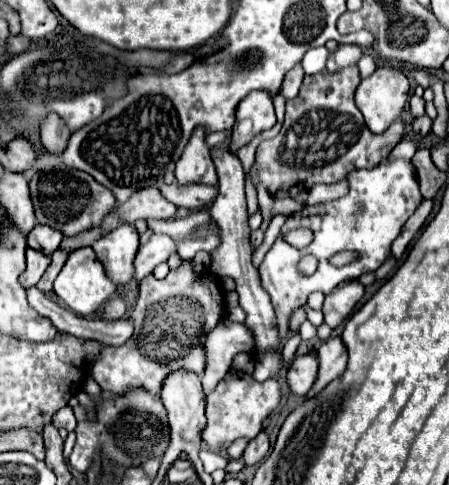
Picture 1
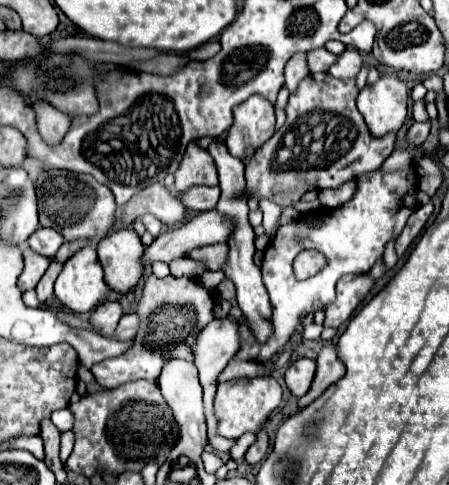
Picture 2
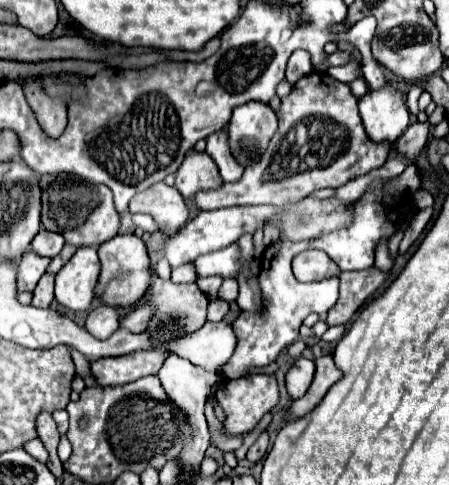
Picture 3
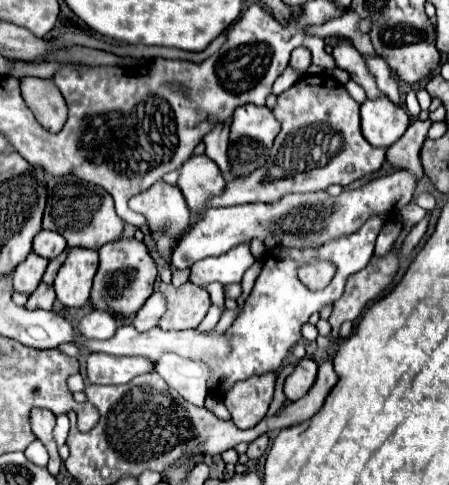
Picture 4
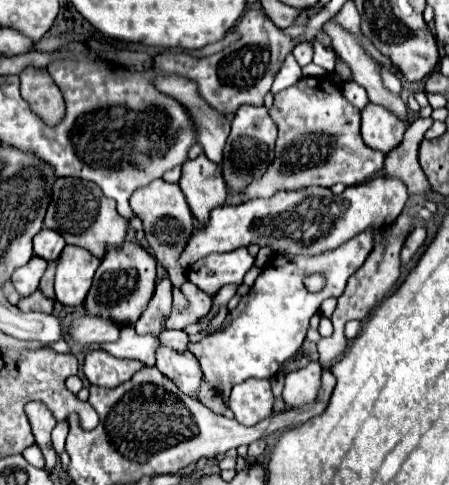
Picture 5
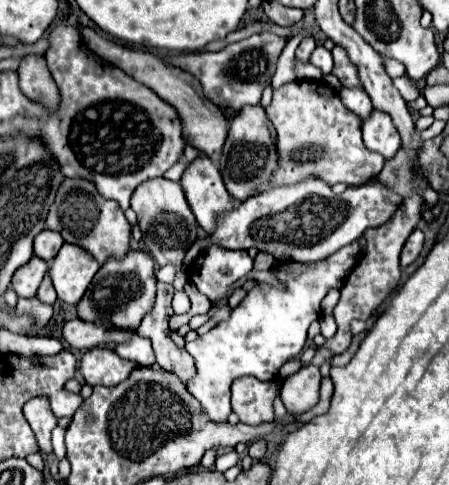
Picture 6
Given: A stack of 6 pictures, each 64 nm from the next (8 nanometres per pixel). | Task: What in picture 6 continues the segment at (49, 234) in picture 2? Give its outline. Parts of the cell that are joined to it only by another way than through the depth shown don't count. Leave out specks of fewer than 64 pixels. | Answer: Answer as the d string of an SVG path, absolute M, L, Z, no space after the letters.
M42 230L34 240L34 254L46 262L52 262L62 244L64 244L64 240L60 234L56 234L52 230Z

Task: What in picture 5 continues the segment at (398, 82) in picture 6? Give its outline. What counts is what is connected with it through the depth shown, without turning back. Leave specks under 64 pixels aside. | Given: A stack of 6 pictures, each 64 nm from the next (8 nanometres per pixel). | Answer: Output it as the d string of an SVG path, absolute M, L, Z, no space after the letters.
M382 70L382 78L384 78L386 88L390 88L390 90L392 90L392 92L396 92L396 94L400 94L400 90L402 90L402 80L400 80L400 76L390 74L390 72Z

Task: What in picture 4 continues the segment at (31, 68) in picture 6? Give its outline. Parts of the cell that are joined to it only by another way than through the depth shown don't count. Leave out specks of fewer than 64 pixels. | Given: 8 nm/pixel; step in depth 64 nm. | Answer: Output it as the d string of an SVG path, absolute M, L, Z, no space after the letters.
M24 76L22 78L22 98L36 116L36 120L50 132L60 132L66 122L66 102L56 88L54 80Z

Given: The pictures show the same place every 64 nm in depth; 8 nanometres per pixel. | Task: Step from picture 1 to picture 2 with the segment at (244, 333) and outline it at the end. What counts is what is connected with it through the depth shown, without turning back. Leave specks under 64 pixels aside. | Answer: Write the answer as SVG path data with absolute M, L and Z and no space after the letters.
M212 320L208 326L204 326L204 330L200 330L200 334L196 336L196 342L192 346L192 354L194 354L194 364L200 370L200 380L203 387L203 404L204 414L207 424L207 436L209 444L218 452L228 453L236 440L226 439L216 433L218 421L214 418L214 394L216 394L216 386L212 386L218 378L218 374L226 368L226 364L230 362L230 358L238 352L240 348L240 334L238 334L238 324L234 320Z

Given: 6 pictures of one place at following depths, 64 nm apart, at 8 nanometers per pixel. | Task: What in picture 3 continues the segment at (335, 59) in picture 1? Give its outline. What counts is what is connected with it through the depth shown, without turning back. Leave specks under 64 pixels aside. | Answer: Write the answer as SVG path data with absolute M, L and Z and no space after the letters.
M350 60L348 64L344 66L336 66L336 68L328 68L328 74L340 82L350 82L350 80L356 80L358 76L358 62L356 60Z

